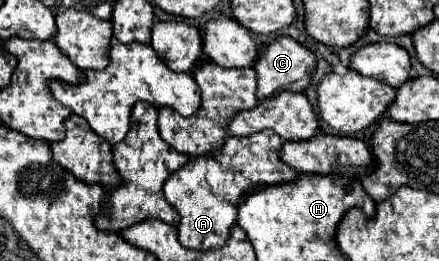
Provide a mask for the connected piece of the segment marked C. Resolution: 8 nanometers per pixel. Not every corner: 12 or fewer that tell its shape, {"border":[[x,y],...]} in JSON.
{"border":[[290,36],[254,62],[258,100],[304,92],[316,56]]}

